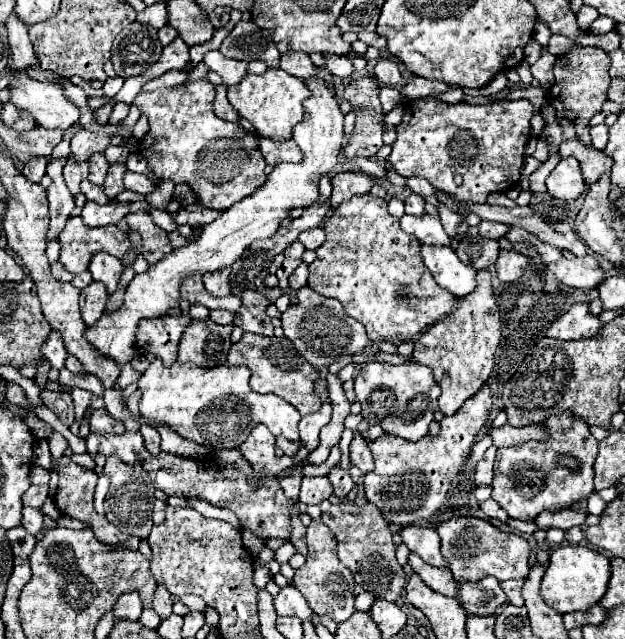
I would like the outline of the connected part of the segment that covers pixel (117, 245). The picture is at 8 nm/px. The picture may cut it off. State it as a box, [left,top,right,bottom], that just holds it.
[59,216,131,274]

